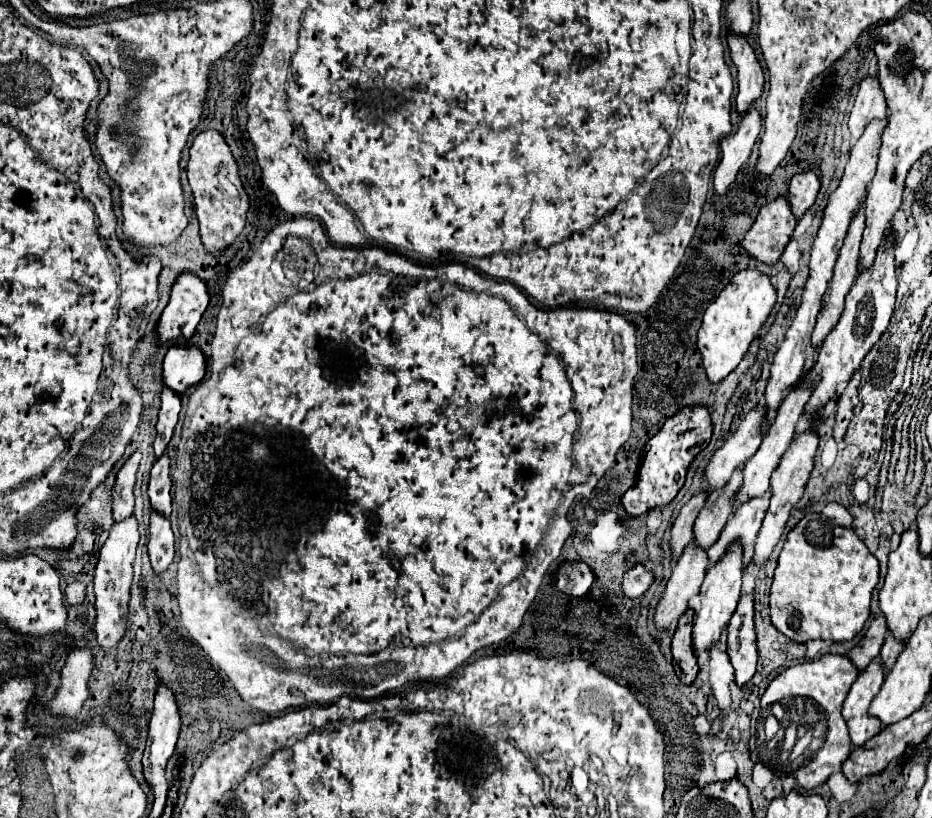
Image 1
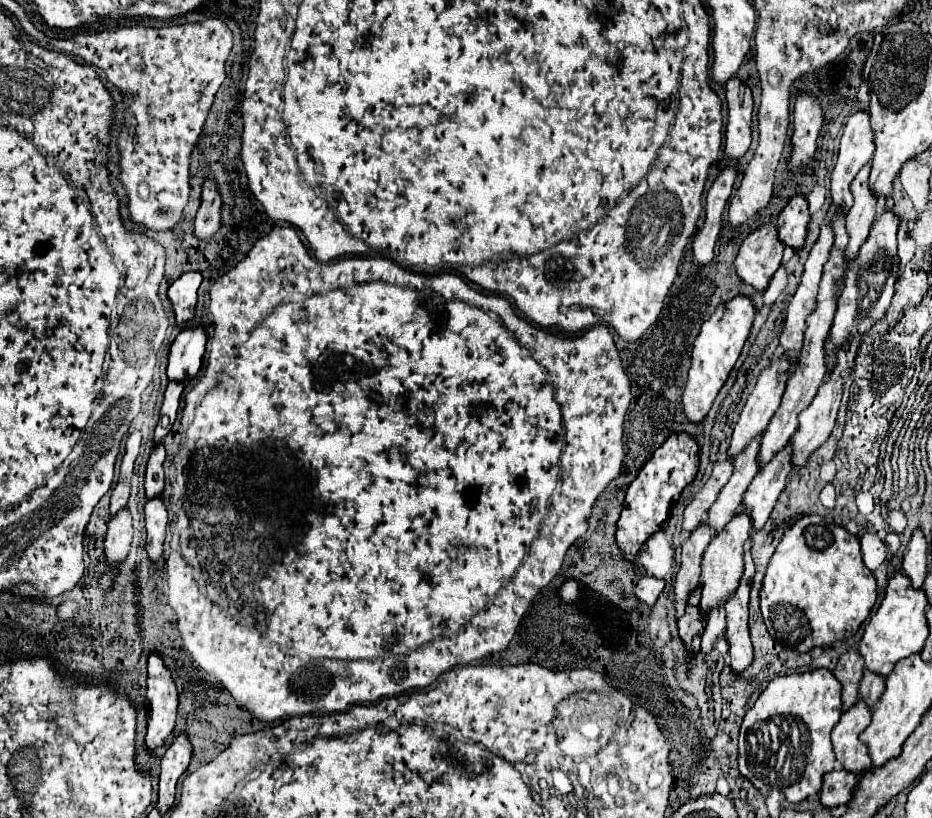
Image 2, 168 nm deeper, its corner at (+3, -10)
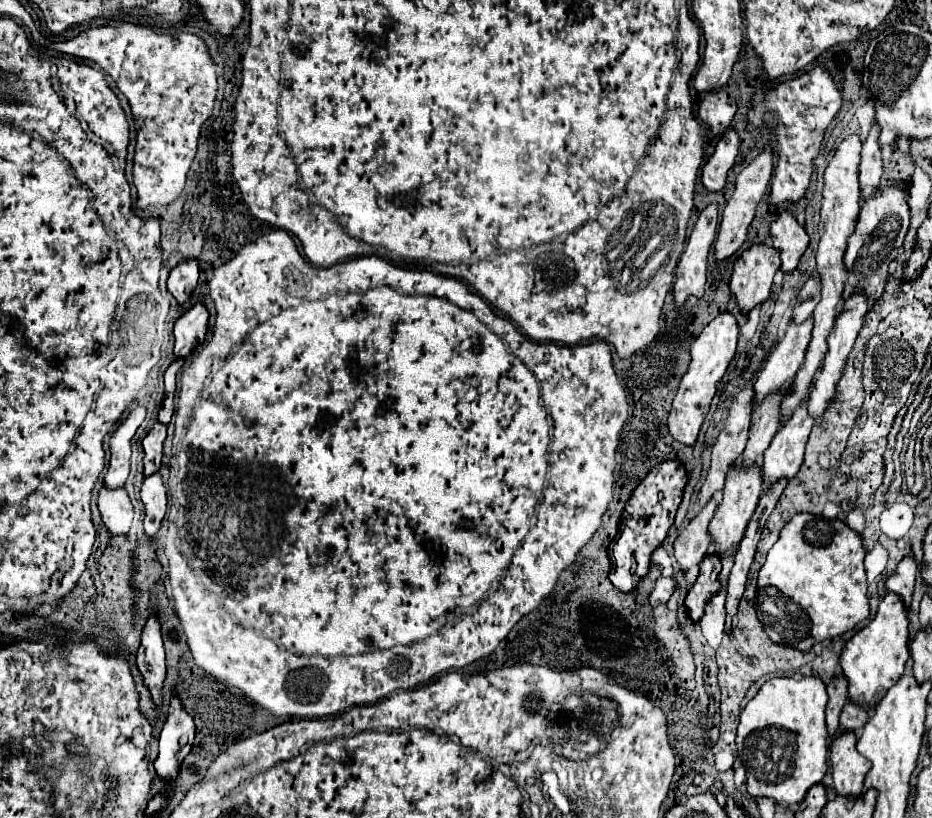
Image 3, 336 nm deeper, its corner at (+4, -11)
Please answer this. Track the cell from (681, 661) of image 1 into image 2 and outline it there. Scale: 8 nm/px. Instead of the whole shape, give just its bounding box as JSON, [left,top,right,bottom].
[678,588,704,656]

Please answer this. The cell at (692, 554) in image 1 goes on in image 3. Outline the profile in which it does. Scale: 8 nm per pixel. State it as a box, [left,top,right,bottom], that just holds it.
[673,499,717,571]

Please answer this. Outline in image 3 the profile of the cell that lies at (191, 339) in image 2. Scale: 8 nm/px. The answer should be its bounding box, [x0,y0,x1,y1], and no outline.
[175,301,209,357]

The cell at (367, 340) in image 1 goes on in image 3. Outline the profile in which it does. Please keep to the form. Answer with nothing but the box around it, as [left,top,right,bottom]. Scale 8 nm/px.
[167,229,627,717]

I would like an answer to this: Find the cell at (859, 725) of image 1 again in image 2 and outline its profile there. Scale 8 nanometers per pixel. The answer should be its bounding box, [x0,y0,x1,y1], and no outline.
[832,698,872,772]

